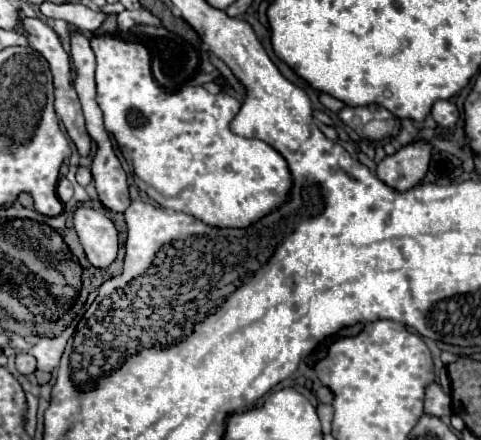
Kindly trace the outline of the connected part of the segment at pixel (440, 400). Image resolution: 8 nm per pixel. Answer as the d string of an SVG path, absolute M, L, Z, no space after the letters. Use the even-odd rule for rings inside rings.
M429 383L425 391L425 411L435 417L451 415L451 397L439 383Z

